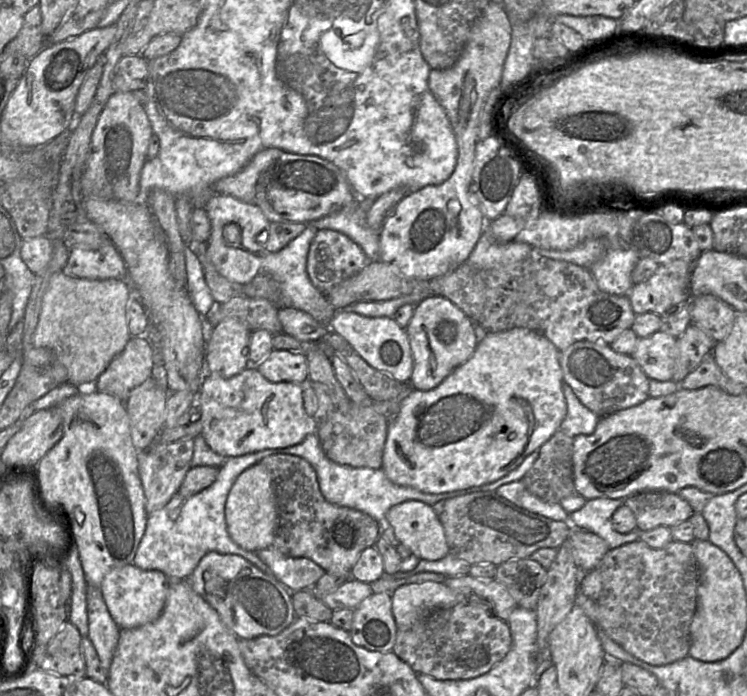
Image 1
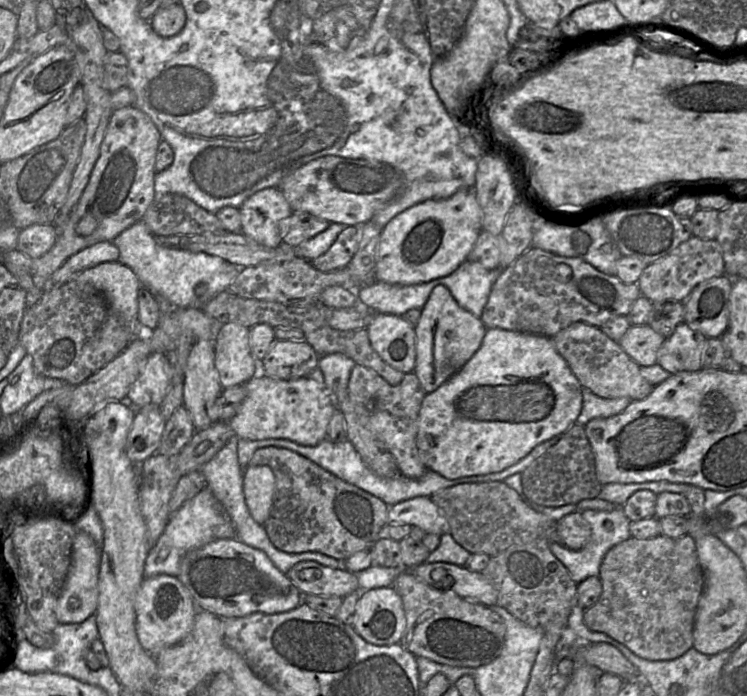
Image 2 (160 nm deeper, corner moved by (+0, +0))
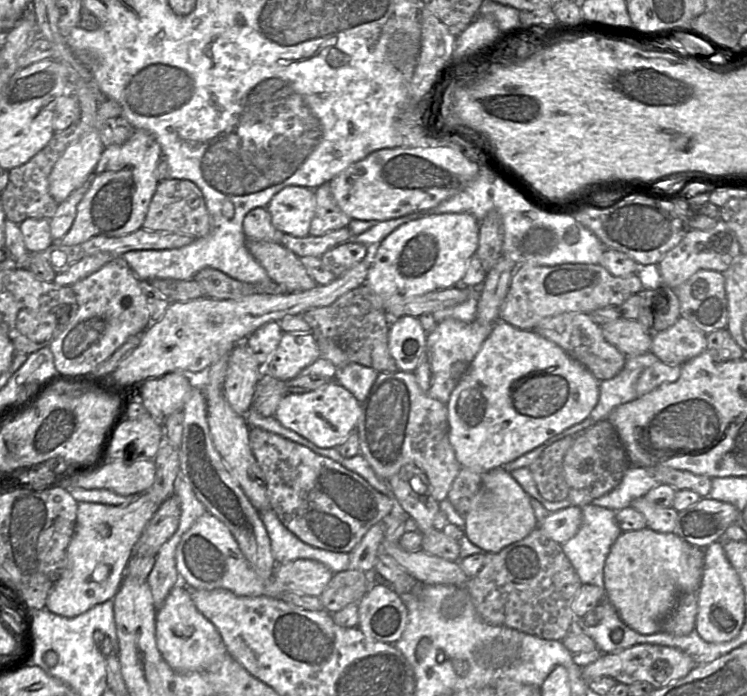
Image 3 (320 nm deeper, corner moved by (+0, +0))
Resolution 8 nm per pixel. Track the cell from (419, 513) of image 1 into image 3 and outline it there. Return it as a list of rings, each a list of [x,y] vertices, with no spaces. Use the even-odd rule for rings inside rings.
[[[384,519],[373,525],[349,553],[349,569],[360,572],[373,570],[384,539]]]

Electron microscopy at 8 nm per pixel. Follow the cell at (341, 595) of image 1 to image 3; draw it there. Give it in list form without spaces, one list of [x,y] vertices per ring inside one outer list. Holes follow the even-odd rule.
[[[297,559],[277,564],[273,577],[287,591],[318,597],[330,582],[333,574],[328,567],[318,561]]]

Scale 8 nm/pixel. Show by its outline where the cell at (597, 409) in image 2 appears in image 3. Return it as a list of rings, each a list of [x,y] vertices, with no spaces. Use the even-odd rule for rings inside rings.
[[[653,353],[627,356],[622,370],[613,378],[600,382],[599,399],[588,418],[594,421],[606,420],[617,406],[637,398],[636,384],[641,373],[661,361]]]

